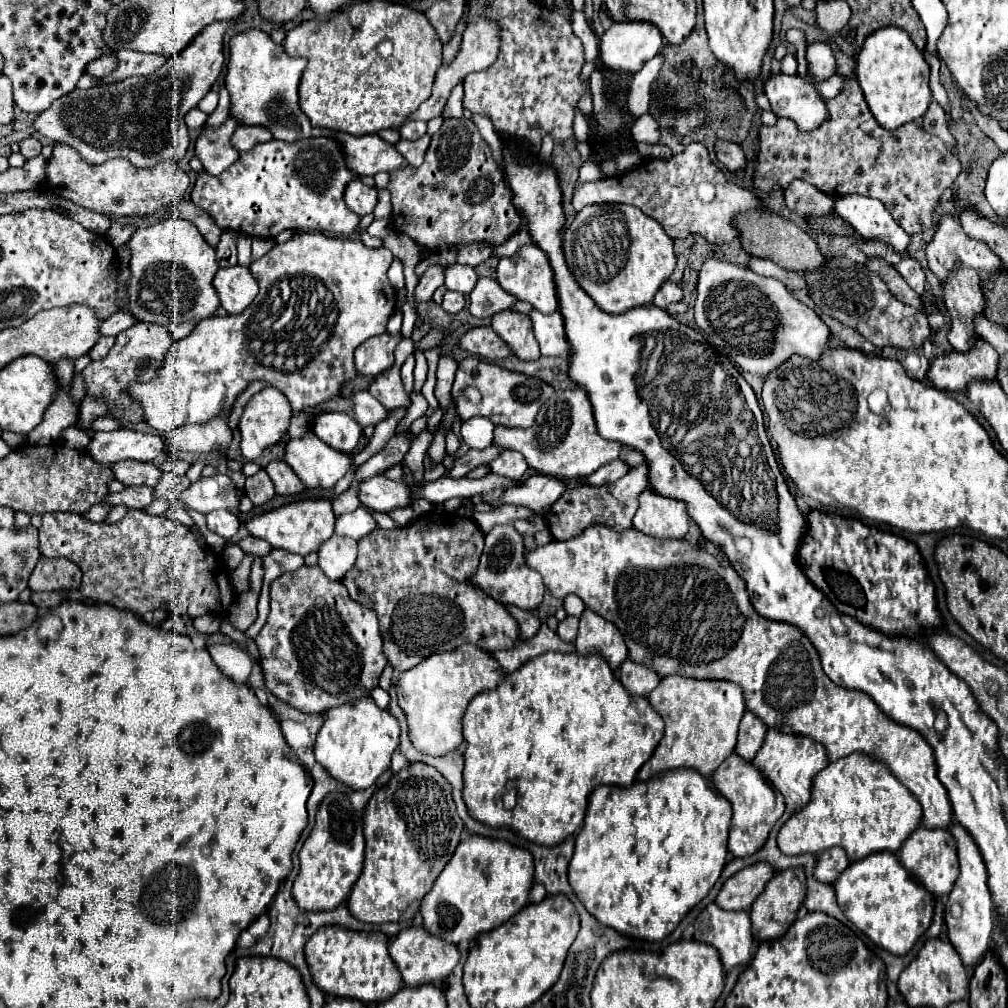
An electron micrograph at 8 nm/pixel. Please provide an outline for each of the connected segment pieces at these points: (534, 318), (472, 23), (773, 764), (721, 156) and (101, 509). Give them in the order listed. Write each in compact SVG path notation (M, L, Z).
M539 310L529 312L535 338L541 346L543 356L567 356L569 346L563 328L563 316L559 312L541 314Z
M475 14L475 16L469 20L469 24L467 24L467 28L465 28L465 32L463 32L461 48L459 48L457 56L455 56L451 62L443 62L443 64L439 66L437 78L435 78L435 84L433 84L433 94L419 106L419 110L411 116L411 120L429 120L429 118L441 116L441 114L443 114L443 106L447 104L451 90L463 80L463 76L469 74L469 72L485 70L487 66L491 66L491 64L495 62L495 58L497 58L497 54L499 54L499 46L501 46L499 34L501 34L501 30L499 30L499 24L497 24L495 20L491 22L489 16L485 16L485 14Z
M769 730L761 750L753 758L753 764L783 794L787 810L799 812L803 806L807 806L811 798L813 778L829 764L829 760L819 742L805 736L793 736L793 734L783 734L779 730Z
M717 140L715 142L715 154L717 154L717 160L723 166L727 166L731 172L737 172L739 168L745 168L745 164L747 164L741 146L733 144L729 140Z
M104 502L92 506L83 516L93 522L102 522L105 516L110 512L111 506L107 506Z

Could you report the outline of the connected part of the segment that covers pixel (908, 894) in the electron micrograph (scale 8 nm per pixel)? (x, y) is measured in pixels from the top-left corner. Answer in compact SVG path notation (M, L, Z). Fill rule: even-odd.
M885 850L851 862L833 882L833 888L837 904L847 920L851 920L873 944L891 954L901 956L909 952L931 924L935 898L919 882L907 876L907 870L899 864L895 854L887 854Z

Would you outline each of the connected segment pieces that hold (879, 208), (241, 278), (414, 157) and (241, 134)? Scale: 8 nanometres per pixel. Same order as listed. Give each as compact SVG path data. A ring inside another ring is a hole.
M857 194L835 198L835 214L851 224L861 236L887 242L901 254L907 252L907 232L899 230L897 222L879 200L863 198Z
M243 266L219 268L213 286L221 298L221 306L229 314L239 314L241 310L245 310L253 302L259 290L249 268Z
M421 136L421 138L415 140L415 142L401 138L401 140L395 144L395 148L397 148L397 152L407 160L407 164L411 164L411 166L421 166L429 142L431 142L429 136Z
M237 126L231 134L231 146L235 146L239 152L251 150L253 146L269 140L273 140L271 134L267 134L267 130L263 130L261 126Z

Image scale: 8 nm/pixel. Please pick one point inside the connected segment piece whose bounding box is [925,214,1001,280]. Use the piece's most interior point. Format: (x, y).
(951, 248)

